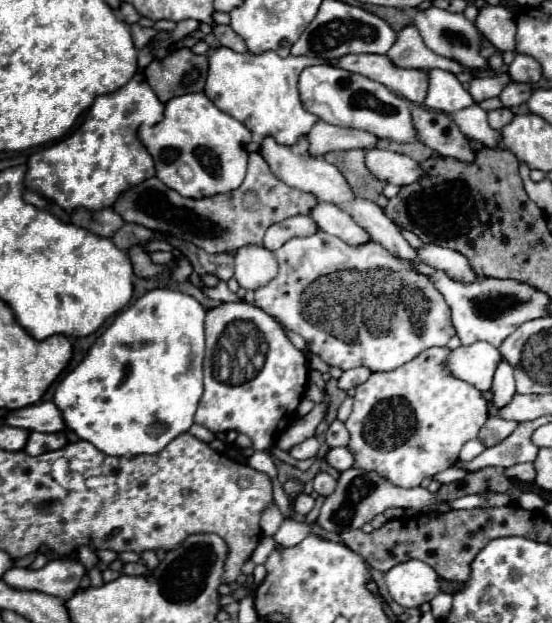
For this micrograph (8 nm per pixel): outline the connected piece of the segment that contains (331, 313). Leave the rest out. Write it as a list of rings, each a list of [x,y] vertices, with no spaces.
[[[318,231],[312,237],[294,237],[274,255],[280,263],[280,273],[268,285],[256,289],[254,305],[278,319],[288,331],[302,335],[308,341],[308,349],[332,367],[346,371],[364,365],[372,371],[392,371],[430,347],[446,347],[448,339],[456,335],[450,323],[450,309],[428,277],[416,273],[408,261],[392,257],[376,241],[358,249]]]

